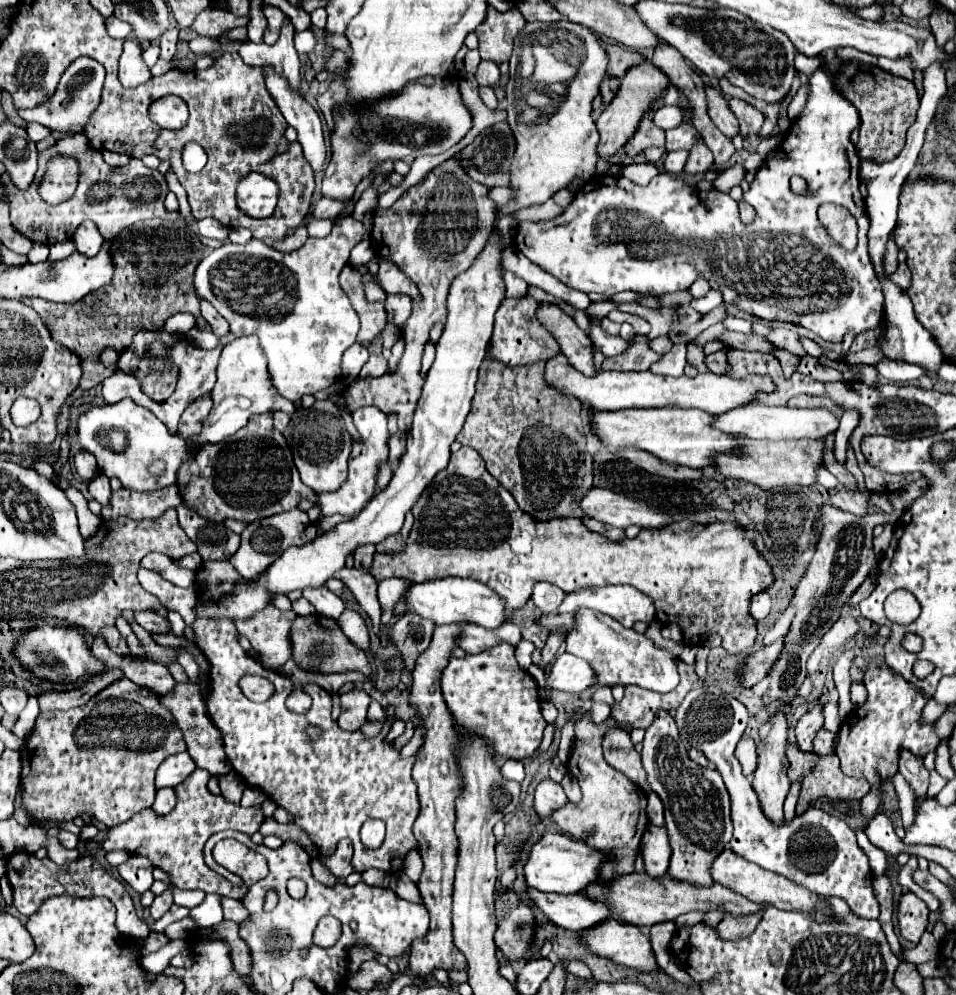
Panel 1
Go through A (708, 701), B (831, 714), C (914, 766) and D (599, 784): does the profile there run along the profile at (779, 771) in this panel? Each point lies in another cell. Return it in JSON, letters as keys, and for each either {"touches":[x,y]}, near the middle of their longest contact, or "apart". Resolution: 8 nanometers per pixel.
{"A":{"touches":[761,806]},"B":"apart","C":"apart","D":"apart"}

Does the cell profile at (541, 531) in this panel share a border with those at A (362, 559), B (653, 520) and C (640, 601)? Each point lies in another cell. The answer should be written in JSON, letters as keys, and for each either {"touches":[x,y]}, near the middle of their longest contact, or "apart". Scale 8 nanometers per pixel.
{"A":{"touches":[372,562]},"B":{"touches":[657,528]},"C":{"touches":[618,585]}}

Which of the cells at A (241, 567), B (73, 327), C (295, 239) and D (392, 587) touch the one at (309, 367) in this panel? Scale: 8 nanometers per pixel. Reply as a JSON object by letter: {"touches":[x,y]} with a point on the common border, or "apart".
{"A":"apart","B":{"touches":[192,279]},"C":{"touches":[290,250]},"D":"apart"}

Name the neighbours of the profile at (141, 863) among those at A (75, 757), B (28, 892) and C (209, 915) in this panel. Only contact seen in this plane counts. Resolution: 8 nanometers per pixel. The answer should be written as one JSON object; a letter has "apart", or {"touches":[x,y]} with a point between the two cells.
{"A":"apart","B":{"touches":[123,881]},"C":"apart"}

